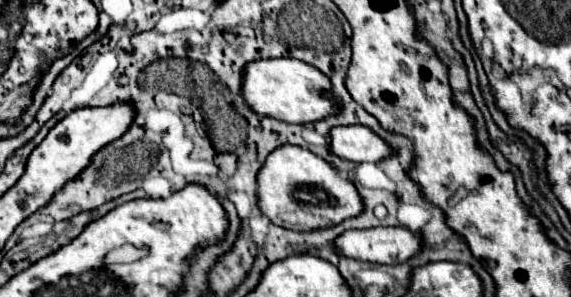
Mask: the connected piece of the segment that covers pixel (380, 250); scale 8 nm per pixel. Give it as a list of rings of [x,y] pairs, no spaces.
[[[374,227],[374,229],[348,229],[338,235],[334,249],[342,257],[396,265],[408,261],[418,253],[422,245],[420,233],[414,233],[406,227]]]

